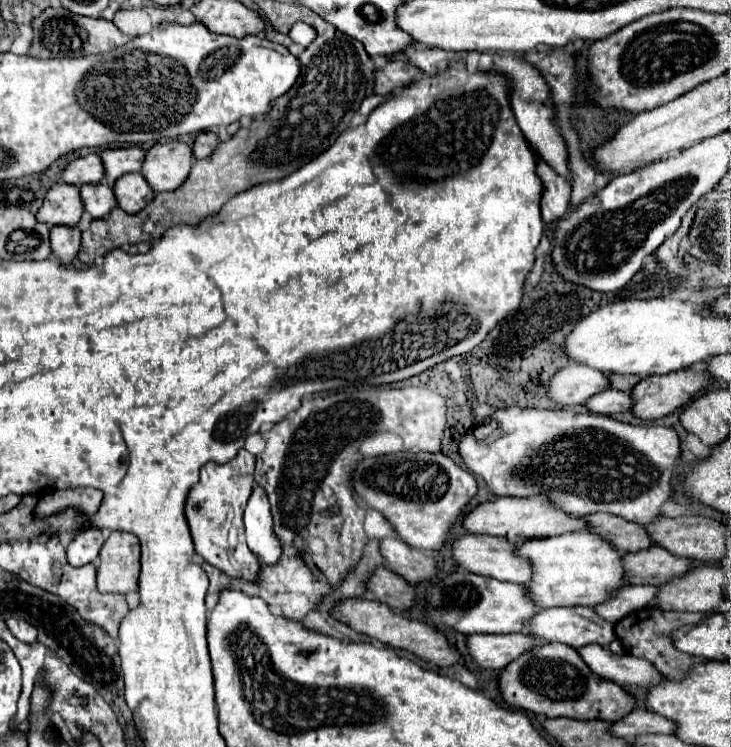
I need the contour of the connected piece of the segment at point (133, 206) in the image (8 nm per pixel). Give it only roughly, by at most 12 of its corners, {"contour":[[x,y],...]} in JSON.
{"contour":[[140,172],[116,180],[114,196],[128,214],[152,202],[154,190]]}

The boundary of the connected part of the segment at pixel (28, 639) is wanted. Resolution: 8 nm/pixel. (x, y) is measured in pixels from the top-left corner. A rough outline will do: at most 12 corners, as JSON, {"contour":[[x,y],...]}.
{"contour":[[20,618],[6,620],[10,632],[26,644],[36,642],[36,628]]}

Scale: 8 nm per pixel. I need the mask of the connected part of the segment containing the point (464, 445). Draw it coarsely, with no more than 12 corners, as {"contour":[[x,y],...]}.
{"contour":[[504,408],[460,456],[496,496],[652,524],[666,426]]}

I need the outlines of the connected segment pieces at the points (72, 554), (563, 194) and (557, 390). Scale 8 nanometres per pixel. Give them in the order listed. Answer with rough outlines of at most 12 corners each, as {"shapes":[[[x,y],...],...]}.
{"shapes":[[[88,528],[66,548],[72,566],[96,562],[103,530]],[[538,160],[542,218],[556,224],[570,208],[570,186]],[[568,364],[548,388],[558,404],[584,404],[610,388],[586,364]]]}

